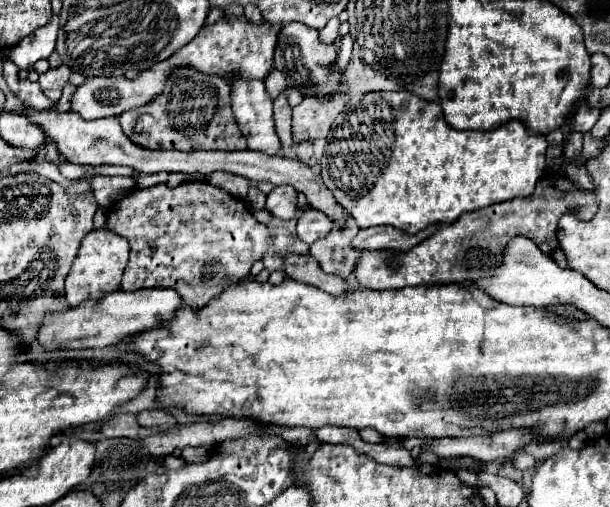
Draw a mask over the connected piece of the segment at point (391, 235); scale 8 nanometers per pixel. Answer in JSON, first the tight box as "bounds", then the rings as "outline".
{"bounds":[352,226,418,250],"outline":[[[380,226],[380,228],[366,228],[356,234],[352,240],[352,246],[356,250],[410,250],[418,240],[406,236],[402,230],[396,230],[392,226]]]}

